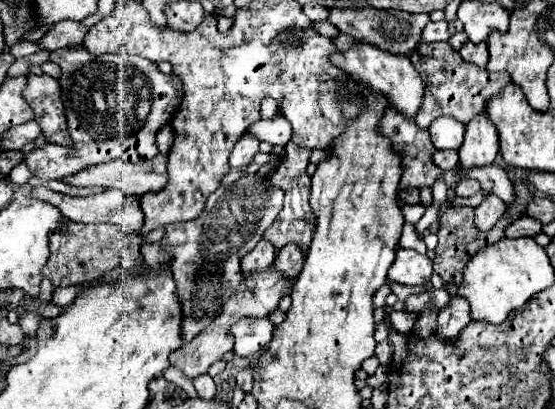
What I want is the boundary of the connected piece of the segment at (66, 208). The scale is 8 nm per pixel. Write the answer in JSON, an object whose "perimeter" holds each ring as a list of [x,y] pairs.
{"perimeter":[[[39,186],[33,190],[33,198],[43,200],[43,202],[51,202],[63,214],[63,218],[73,220],[73,222],[83,222],[83,224],[107,224],[109,222],[109,224],[121,226],[123,232],[139,232],[143,226],[143,212],[139,206],[139,198],[125,196],[121,190],[105,190],[99,194],[75,198],[75,196],[59,194],[59,192],[53,192],[51,188]]]}

